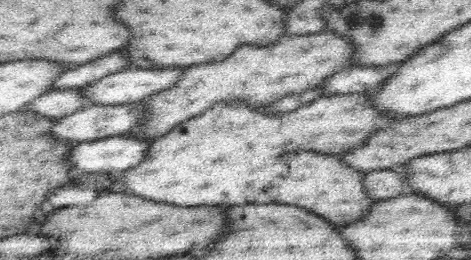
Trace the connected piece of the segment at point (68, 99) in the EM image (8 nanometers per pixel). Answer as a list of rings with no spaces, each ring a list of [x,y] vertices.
[[[55,89],[29,102],[23,112],[37,113],[51,119],[61,119],[90,107],[90,102],[79,89]]]

